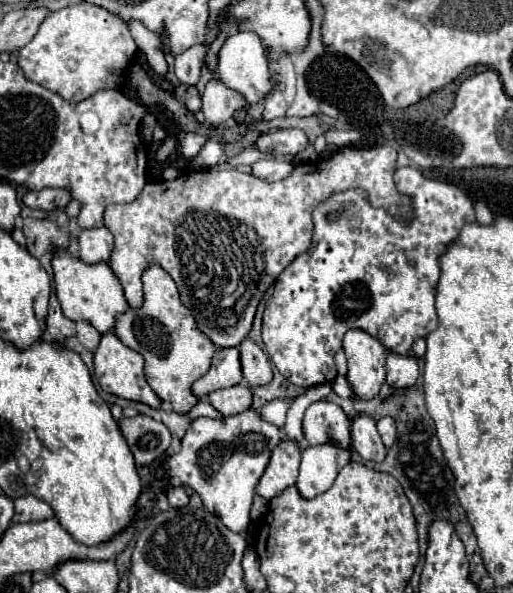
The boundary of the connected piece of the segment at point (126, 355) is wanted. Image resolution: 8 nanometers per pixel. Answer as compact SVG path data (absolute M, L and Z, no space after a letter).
M107 331L101 335L101 343L95 351L93 361L95 361L95 377L105 393L111 393L111 395L117 395L117 397L129 399L129 401L139 401L153 409L159 409L161 399L147 385L145 375L143 375L143 357L137 351L131 351L129 347L125 347L113 331Z

